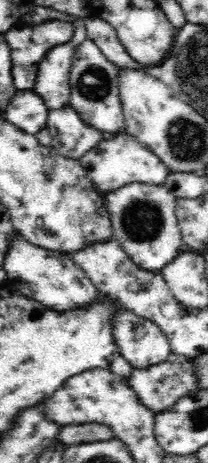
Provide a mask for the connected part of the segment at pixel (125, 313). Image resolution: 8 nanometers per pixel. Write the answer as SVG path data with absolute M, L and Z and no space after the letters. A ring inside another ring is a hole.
M124 308L114 318L113 338L133 368L160 364L171 355L170 343L164 332L150 320Z

